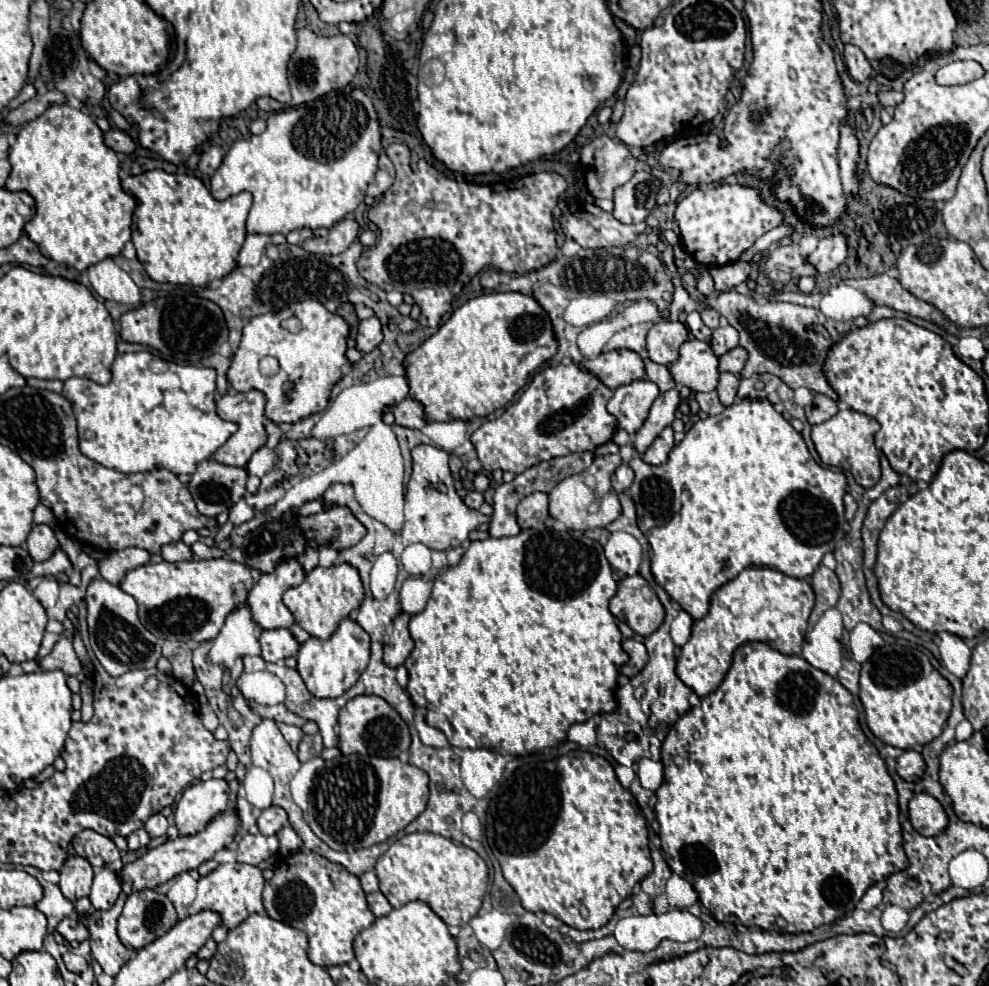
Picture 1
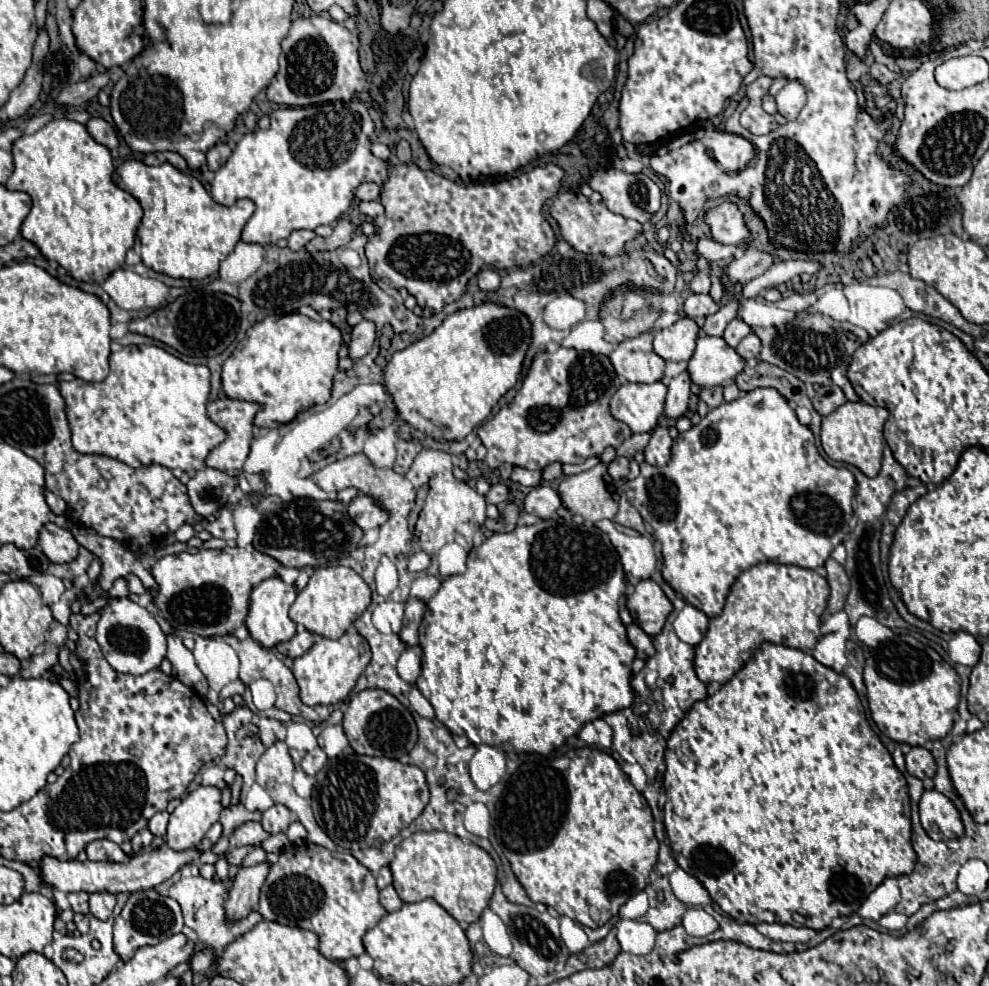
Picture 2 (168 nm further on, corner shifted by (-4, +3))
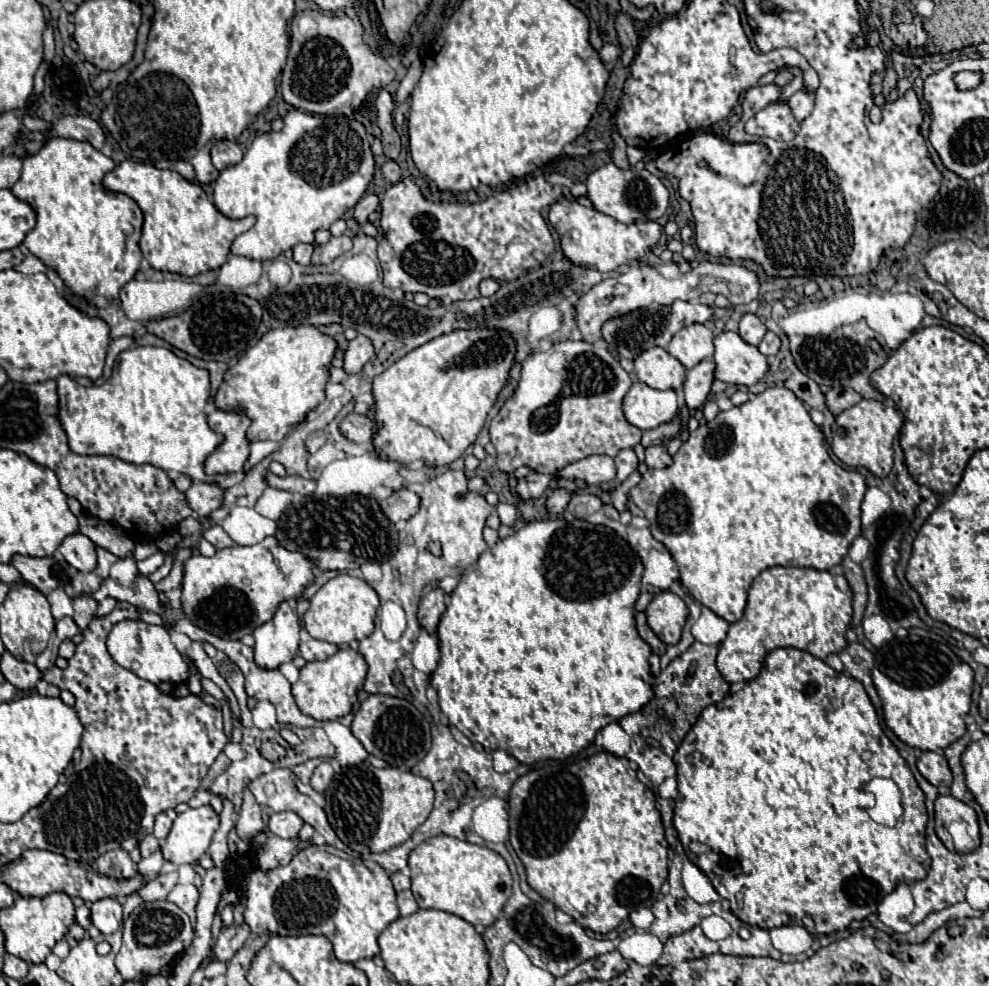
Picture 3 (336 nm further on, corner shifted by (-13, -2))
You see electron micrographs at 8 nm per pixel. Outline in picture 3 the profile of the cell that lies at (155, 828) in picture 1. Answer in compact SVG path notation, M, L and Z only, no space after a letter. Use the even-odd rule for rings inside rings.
M166 810L166 812L162 812L162 814L156 816L154 836L156 836L158 840L164 840L164 838L168 836L168 832L170 832L170 824L174 822L174 818L176 818L176 812L174 812L174 810Z

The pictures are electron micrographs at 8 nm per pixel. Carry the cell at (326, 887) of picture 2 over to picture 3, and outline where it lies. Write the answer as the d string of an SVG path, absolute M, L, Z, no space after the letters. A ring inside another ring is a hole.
M266 830L256 834L250 842L250 852L236 858L236 872L230 874L230 880L242 888L242 868L250 868L244 880L244 922L250 926L250 932L256 936L302 936L316 932L332 942L340 962L374 958L380 952L380 932L398 918L396 892L384 868L372 861L349 857L332 846L314 844L300 850L286 866L260 870L254 850L264 846L266 838Z

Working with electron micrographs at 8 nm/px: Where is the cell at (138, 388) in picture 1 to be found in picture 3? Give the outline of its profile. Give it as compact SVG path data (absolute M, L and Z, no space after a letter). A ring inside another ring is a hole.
M136 346L120 352L114 362L110 380L102 386L80 386L70 376L56 378L58 384L58 418L68 436L68 448L76 454L106 454L116 456L130 464L152 464L162 470L176 470L202 482L220 484L229 475L206 476L204 460L222 442L222 436L206 424L204 406L210 398L208 372L192 366L188 360L178 358L172 350L156 346Z

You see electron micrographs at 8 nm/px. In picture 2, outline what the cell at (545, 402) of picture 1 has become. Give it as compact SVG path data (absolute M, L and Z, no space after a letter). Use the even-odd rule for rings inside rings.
M559 347L555 353L545 351L541 355L535 355L533 365L529 367L529 373L521 389L517 391L515 399L507 407L499 409L497 415L493 415L477 429L481 443L487 447L485 463L491 469L497 469L501 463L511 463L535 471L535 469L543 469L553 461L583 463L591 455L601 455L603 449L609 445L619 447L625 439L631 437L629 427L617 421L609 411L609 399L615 395L619 385L621 381L605 355L581 353L563 347Z

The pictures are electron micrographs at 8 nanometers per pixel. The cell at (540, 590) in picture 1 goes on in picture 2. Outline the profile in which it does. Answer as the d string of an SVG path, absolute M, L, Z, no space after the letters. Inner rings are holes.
M541 521L541 523L537 523L537 525L521 525L521 527L515 527L511 533L493 533L489 539L485 539L479 547L475 547L475 549L469 553L467 571L465 571L463 575L443 579L439 591L437 591L437 593L431 597L431 601L427 603L427 611L425 611L425 617L423 617L421 627L419 627L419 635L421 635L421 637L419 637L419 647L421 647L421 651L423 651L423 655L421 655L421 677L417 679L415 685L417 685L417 689L425 695L425 699L433 705L437 719L439 719L453 735L467 737L471 743L487 743L487 745L493 745L493 747L503 747L503 745L507 745L507 747L513 747L517 753L543 753L543 755L547 755L547 753L551 753L555 747L563 745L567 737L577 735L577 731L579 731L585 723L589 723L589 721L593 721L593 719L599 719L599 717L603 717L603 715L607 715L607 713L625 709L625 707L629 707L629 705L633 703L633 689L631 689L629 681L631 681L631 663L633 663L633 659L635 659L635 647L629 643L629 639L627 639L627 635L625 635L625 629L623 629L623 623L621 623L621 619L619 619L619 601L621 601L623 593L625 593L625 573L623 573L619 555L617 555L615 547L611 545L609 537L607 537L603 531L599 531L595 525L589 525L589 527L585 527L585 525L581 525L581 527L571 527L571 525L563 525L563 523Z

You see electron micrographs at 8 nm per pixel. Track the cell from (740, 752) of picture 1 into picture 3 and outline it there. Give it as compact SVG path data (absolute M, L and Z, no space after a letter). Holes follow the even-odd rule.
M796 648L772 650L766 656L766 662L760 674L754 680L750 680L746 688L734 694L728 694L718 704L706 706L698 722L690 728L690 732L678 746L674 754L674 762L678 768L678 792L680 792L680 796L676 798L676 806L674 806L674 828L678 830L678 838L684 846L684 852L690 862L694 862L698 868L706 872L716 892L720 892L718 882L722 884L722 888L726 890L724 896L732 904L732 912L746 924L760 926L760 928L774 928L782 924L798 924L798 926L812 924L810 928L812 934L830 934L830 932L846 928L852 920L864 920L866 916L874 914L882 898L890 894L900 880L906 880L910 884L910 882L926 878L930 870L930 856L926 852L926 842L924 842L924 832L928 824L926 804L924 804L926 796L920 790L916 778L912 776L906 760L898 754L896 746L884 734L878 714L864 686L844 672L834 672L826 662L822 662L820 658L804 650L796 650ZM862 752L870 752L870 758L864 760ZM876 776L892 778L902 792L904 814L894 828L880 826L866 814L866 810L874 806L874 796L864 790L864 784L868 784ZM740 896L742 896L742 902L740 902Z

